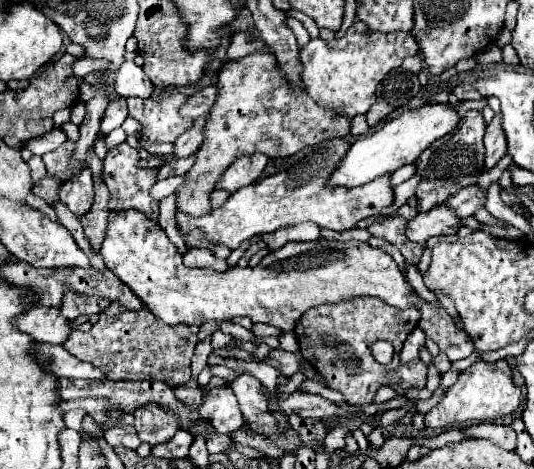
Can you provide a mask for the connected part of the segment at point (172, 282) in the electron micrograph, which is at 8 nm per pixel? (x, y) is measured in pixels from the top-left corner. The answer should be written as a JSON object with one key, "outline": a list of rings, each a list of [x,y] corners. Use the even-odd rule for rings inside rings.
{"outline":[[[127,209],[109,213],[101,257],[105,265],[143,299],[149,311],[167,325],[185,323],[189,327],[201,327],[207,321],[247,315],[253,323],[275,325],[289,333],[295,329],[299,317],[315,305],[375,295],[399,309],[417,305],[421,311],[419,327],[451,361],[465,359],[473,353],[469,335],[455,329],[453,317],[443,307],[435,309],[421,297],[415,297],[393,257],[361,241],[339,243],[317,239],[307,243],[287,243],[279,251],[265,255],[257,267],[231,267],[225,273],[217,273],[213,269],[185,267],[177,247],[169,241],[165,231],[157,223],[149,223],[141,211]]]}

